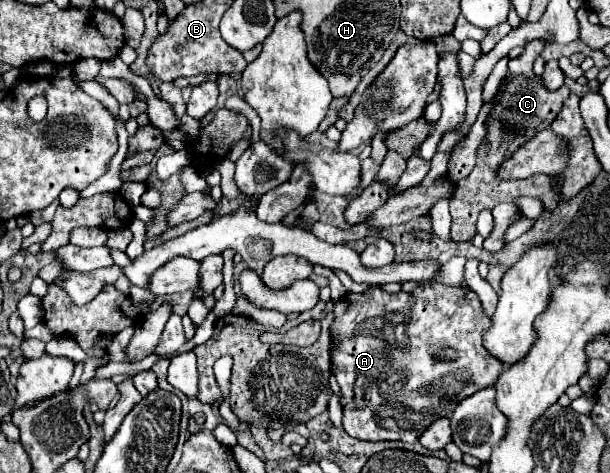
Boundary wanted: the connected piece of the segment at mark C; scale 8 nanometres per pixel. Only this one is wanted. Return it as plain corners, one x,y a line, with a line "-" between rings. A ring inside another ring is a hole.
508,73
506,89
498,91
492,99
492,111
486,119
486,137
478,147
476,165
472,173
456,183
456,189
450,197
450,215
452,215
452,241
468,241
476,233
476,219
480,211
494,209
498,203
514,203
518,197
536,197
544,203
544,211
554,211
560,203
560,185
548,175
532,175
528,179
500,179
500,165
510,159
524,143
528,143
540,129
550,127
550,123
560,113
564,101
570,97
570,89
562,85
556,91
550,91
544,81
536,75
514,75

